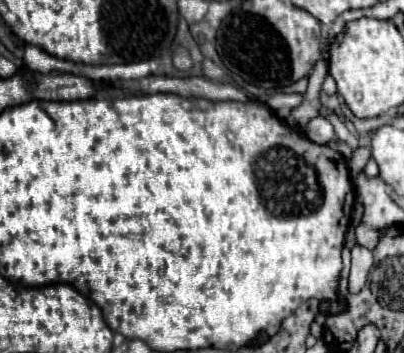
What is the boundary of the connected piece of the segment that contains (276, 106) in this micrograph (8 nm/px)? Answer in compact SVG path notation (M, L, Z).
M279 93L279 95L269 97L267 103L269 103L269 107L271 107L277 115L281 115L281 117L285 119L293 107L297 107L297 105L303 103L303 95L299 95L299 93L291 93L291 95Z

